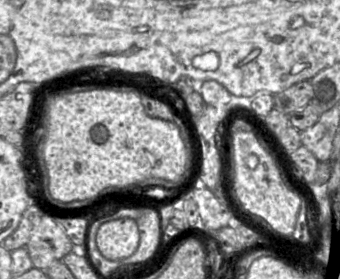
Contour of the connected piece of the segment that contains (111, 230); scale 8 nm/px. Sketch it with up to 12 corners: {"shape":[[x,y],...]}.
{"shape":[[128,217],[103,222],[95,236],[110,261],[132,256],[137,223]]}

